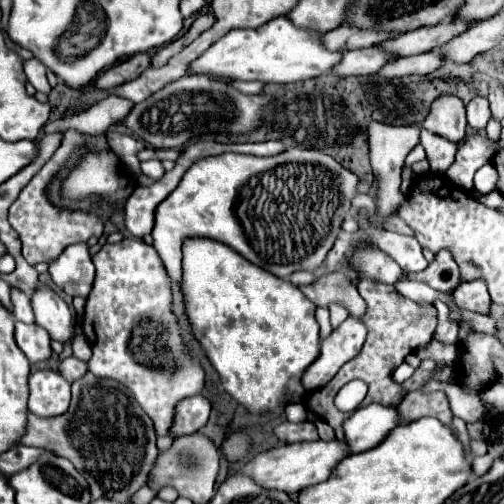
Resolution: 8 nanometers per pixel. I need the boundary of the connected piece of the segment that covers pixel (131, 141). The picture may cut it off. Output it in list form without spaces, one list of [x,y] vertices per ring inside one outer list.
[[[108,132],[106,138],[108,138],[110,150],[114,150],[114,152],[120,156],[122,164],[124,164],[134,176],[140,176],[140,166],[138,166],[140,162],[138,162],[138,158],[136,158],[136,152],[142,150],[146,144],[144,144],[140,138],[132,136],[132,134],[114,134],[114,132]]]

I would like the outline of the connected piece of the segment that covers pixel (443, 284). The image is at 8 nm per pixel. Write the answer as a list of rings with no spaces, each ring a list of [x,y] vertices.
[[[440,250],[434,256],[434,260],[426,266],[426,270],[418,274],[404,272],[404,280],[422,280],[440,292],[450,292],[458,286],[460,274],[458,274],[458,264],[454,262],[450,250]]]

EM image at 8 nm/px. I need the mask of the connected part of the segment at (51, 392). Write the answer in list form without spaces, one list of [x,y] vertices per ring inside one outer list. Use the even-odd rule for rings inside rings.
[[[38,370],[30,376],[28,410],[36,416],[60,416],[70,404],[70,384],[54,370]]]

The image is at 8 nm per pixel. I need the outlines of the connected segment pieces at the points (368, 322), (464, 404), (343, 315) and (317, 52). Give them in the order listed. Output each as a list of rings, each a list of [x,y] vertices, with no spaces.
[[[362,280],[358,282],[358,292],[366,302],[366,312],[364,316],[360,316],[362,324],[368,328],[368,336],[366,342],[362,346],[362,350],[358,352],[358,356],[354,356],[350,362],[346,362],[338,374],[322,388],[314,390],[308,394],[306,398],[306,406],[310,412],[314,412],[318,418],[322,418],[324,422],[328,422],[334,430],[336,430],[336,438],[340,440],[344,436],[342,432],[342,422],[346,420],[346,414],[340,412],[334,406],[334,396],[338,394],[338,390],[348,384],[350,380],[364,380],[368,384],[368,396],[364,398],[364,404],[368,406],[370,402],[378,402],[382,406],[398,406],[404,398],[404,388],[400,384],[396,384],[390,374],[396,366],[402,364],[404,356],[414,352],[418,346],[430,342],[434,326],[436,326],[436,312],[434,308],[424,308],[418,306],[418,302],[408,300],[400,294],[396,294],[394,286],[386,286],[386,284],[378,284],[378,282],[370,282],[370,280]]]
[[[431,380],[424,385],[424,388],[426,392],[445,392],[454,416],[461,418],[467,424],[482,419],[486,414],[480,396],[465,392],[461,385],[456,382],[444,383]]]
[[[330,304],[330,322],[332,322],[332,328],[338,328],[346,318],[348,318],[348,312],[344,306],[340,304]]]
[[[286,16],[274,18],[258,28],[232,28],[190,62],[192,74],[208,74],[218,80],[258,80],[270,82],[298,82],[328,74],[330,68],[342,58],[342,52],[328,52],[320,40],[322,34],[296,28]]]

